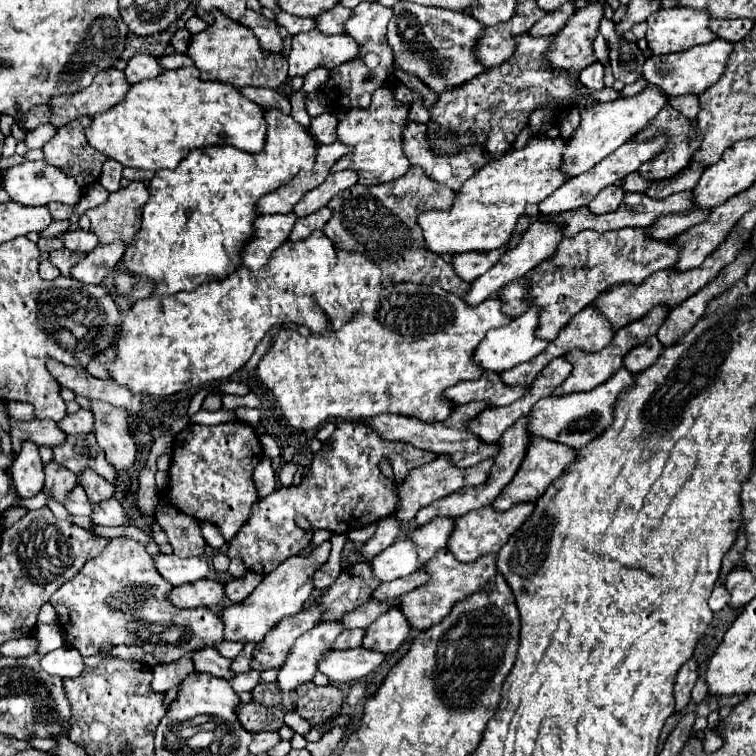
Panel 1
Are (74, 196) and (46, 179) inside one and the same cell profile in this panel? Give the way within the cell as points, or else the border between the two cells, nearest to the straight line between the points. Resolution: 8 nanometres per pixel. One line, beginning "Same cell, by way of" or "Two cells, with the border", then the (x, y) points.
Same cell, by way of (52, 178)

